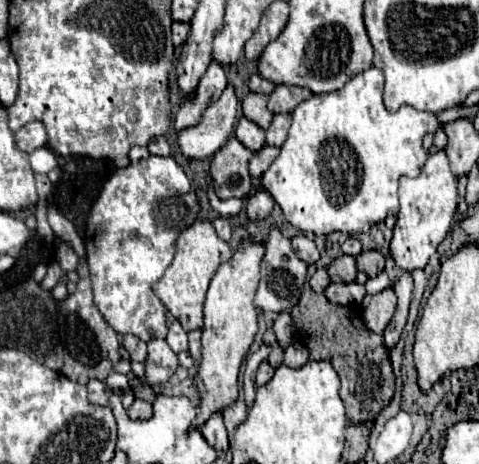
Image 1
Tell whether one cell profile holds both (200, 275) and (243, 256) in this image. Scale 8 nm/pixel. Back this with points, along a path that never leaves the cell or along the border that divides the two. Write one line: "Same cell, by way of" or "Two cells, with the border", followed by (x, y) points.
Two cells, with the border (201, 330), (203, 327), (203, 306), (210, 281), (218, 270), (220, 263), (224, 263), (224, 261), (228, 261), (232, 257), (234, 247)

